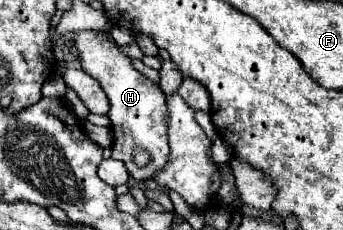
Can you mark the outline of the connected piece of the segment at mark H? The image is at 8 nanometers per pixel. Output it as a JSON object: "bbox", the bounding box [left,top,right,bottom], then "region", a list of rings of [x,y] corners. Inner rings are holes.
{"bbox":[74,31,168,181],"region":[[[80,31],[74,37],[76,49],[80,53],[82,69],[92,75],[96,81],[100,81],[104,93],[110,99],[110,121],[112,121],[112,133],[114,133],[114,145],[112,145],[112,159],[118,159],[126,165],[128,173],[136,181],[144,181],[154,177],[158,169],[162,169],[168,161],[168,105],[166,95],[162,89],[146,79],[142,73],[138,73],[130,57],[126,57],[120,47],[112,41],[100,35],[98,31]],[[144,149],[150,155],[150,163],[144,167],[138,167],[134,163],[134,151]]]}

